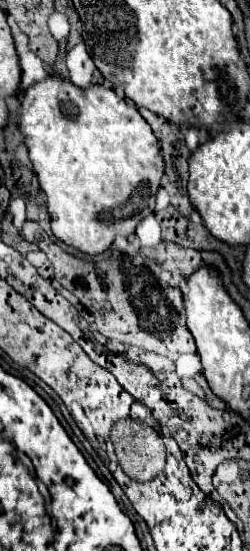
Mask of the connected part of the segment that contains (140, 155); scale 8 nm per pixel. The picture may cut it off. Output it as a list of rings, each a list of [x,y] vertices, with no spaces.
[[[50,75],[24,91],[20,103],[20,133],[30,151],[30,161],[38,185],[48,199],[52,233],[82,253],[98,255],[106,251],[116,235],[134,233],[136,225],[154,211],[156,191],[164,175],[164,163],[158,157],[158,139],[134,105],[118,97],[108,85],[90,85],[88,89],[72,85],[68,79]]]

